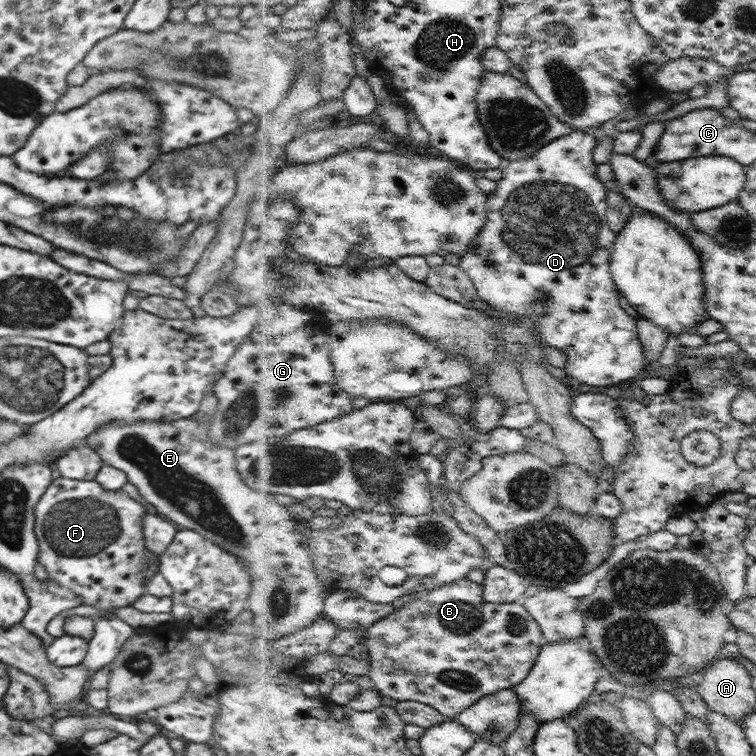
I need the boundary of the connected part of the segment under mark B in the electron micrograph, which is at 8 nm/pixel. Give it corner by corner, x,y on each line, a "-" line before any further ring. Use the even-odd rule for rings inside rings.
466,577
422,594
420,599
394,610
370,628
366,645
372,672
367,675
380,694
398,702
417,700
434,705
451,720
476,705
482,697
514,689
524,682
534,670
547,643
541,624
524,601
490,603
485,598
485,587

